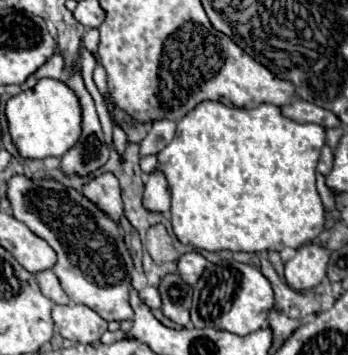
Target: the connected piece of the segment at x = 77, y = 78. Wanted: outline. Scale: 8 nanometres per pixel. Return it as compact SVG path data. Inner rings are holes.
M80 65L70 67L70 77L64 81L78 97L82 107L82 135L78 143L60 157L60 171L64 175L80 175L88 177L96 173L102 165L106 165L110 151L104 143L102 127L96 115L94 101L82 81L82 69Z

